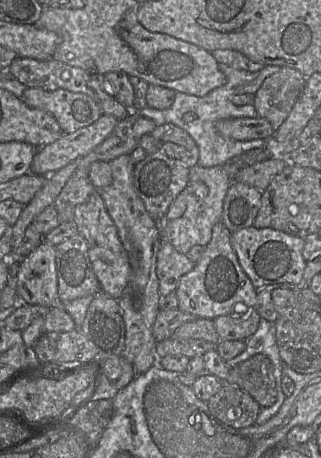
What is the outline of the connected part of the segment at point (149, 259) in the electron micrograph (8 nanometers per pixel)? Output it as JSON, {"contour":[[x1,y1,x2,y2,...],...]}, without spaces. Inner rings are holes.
{"contour":[[121,155,109,162,112,183,98,189,107,211,114,221,118,236,127,252,131,273,127,285,117,299,125,323,125,346,122,356,128,360,135,372,146,372,157,362,153,324,159,308,159,280,156,274,157,254,160,247,160,234,156,221,150,216,133,186,135,163,131,155]]}

